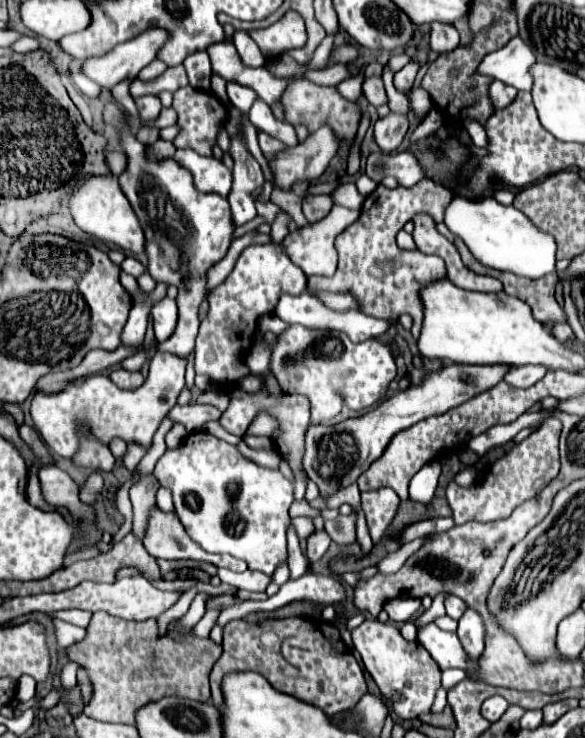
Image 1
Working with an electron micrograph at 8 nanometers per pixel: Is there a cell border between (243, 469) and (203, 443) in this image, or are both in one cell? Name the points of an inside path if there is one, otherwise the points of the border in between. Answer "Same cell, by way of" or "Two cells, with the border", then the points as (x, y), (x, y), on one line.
Same cell, by way of (226, 473), (206, 471)

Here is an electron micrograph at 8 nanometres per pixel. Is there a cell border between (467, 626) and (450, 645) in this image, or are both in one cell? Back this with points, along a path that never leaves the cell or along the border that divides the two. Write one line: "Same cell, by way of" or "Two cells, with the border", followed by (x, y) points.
Two cells, with the border (457, 633), (458, 638), (460, 639), (460, 644), (462, 645), (463, 651), (465, 652), (467, 659), (477, 660)

